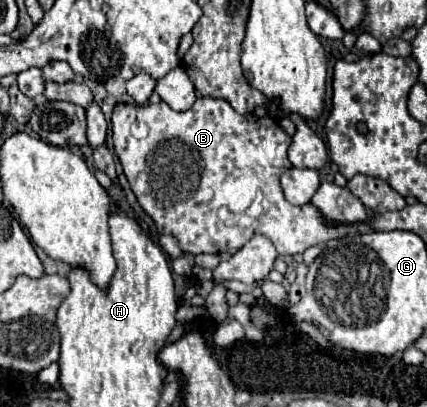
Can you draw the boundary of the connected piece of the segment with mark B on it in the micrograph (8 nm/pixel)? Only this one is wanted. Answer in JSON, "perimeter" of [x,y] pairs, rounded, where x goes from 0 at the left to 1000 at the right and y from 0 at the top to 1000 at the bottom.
{"perimeter":[[[466,238],[457,248],[457,258],[429,278],[415,278],[405,273],[386,248],[377,248],[372,258],[354,258],[354,253],[340,253],[340,258],[316,258],[316,253],[274,253],[269,268],[265,268],[265,283],[260,283],[260,322],[265,322],[265,356],[269,356],[269,376],[288,405],[288,425],[326,494],[326,504],[340,514],[340,523],[363,543],[368,563],[382,572],[382,577],[405,577],[415,592],[419,592],[419,607],[433,617],[433,622],[447,622],[447,627],[466,627],[466,622],[555,622],[593,577],[611,572],[621,577],[625,587],[635,587],[635,597],[649,607],[649,617],[672,631],[672,627],[691,627],[691,622],[710,622],[719,607],[733,607],[742,597],[756,597],[756,592],[770,592],[789,577],[808,577],[808,572],[827,572],[827,568],[864,568],[864,563],[845,563],[845,553],[855,548],[831,548],[831,553],[803,553],[803,558],[766,558],[761,543],[752,538],[752,528],[742,523],[742,514],[719,499],[719,504],[681,504],[667,484],[663,484],[663,469],[658,469],[658,455],[653,455],[653,435],[667,415],[681,410],[677,391],[672,391],[672,366],[681,356],[681,337],[658,317],[653,297],[644,287],[602,287],[593,278],[578,278],[578,283],[564,283],[555,278],[527,243],[499,243],[499,238]]]}

